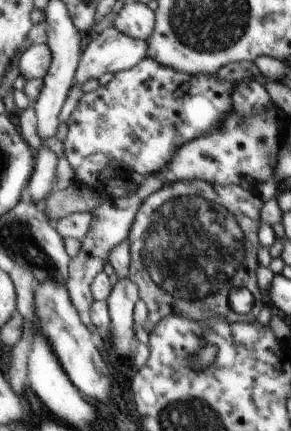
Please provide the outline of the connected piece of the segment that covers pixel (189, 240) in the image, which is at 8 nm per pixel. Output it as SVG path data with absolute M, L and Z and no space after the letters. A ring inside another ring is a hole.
M193 179L182 180L151 193L134 218L130 229L128 249L130 265L126 276L138 288L138 298L147 308L147 319L141 333L149 332L152 327L169 315L187 316L201 320L207 317L220 317L228 323L253 323L265 308L264 296L256 281L258 269L257 230L259 230L259 210L263 202L257 194L241 189L239 185L220 187L218 184ZM233 288L246 288L253 296L254 308L245 314L233 312L228 305L228 294Z

